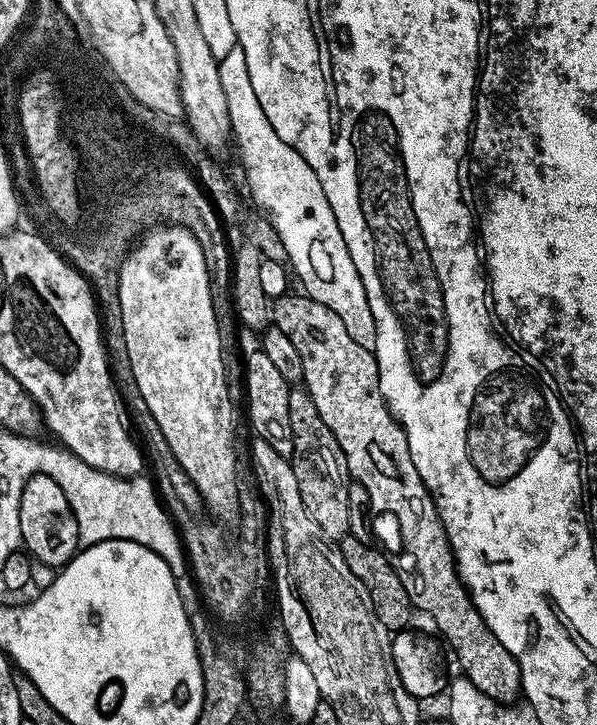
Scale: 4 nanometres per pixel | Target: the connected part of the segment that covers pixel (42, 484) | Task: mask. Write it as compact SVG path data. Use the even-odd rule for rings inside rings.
M41 472L31 476L22 490L20 538L33 561L40 563L41 560L42 563L49 564L52 570L67 564L78 551L78 523L75 521L74 510L58 482Z

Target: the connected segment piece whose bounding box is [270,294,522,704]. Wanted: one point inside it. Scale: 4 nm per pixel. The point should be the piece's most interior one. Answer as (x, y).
(343, 378)

